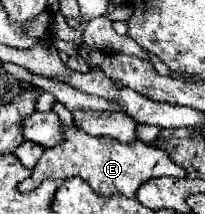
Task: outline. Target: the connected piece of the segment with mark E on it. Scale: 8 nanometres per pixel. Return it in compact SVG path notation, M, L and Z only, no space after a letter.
M55 102L52 109L64 125L64 141L52 149L44 149L40 161L32 169L32 175L24 179L18 185L20 193L28 193L36 189L44 179L70 179L70 177L82 177L98 195L110 197L110 195L126 195L134 197L136 189L150 177L186 177L186 171L170 161L168 153L164 149L132 141L132 145L124 145L120 141L112 141L110 137L90 137L80 129L74 129L72 113L60 102Z

